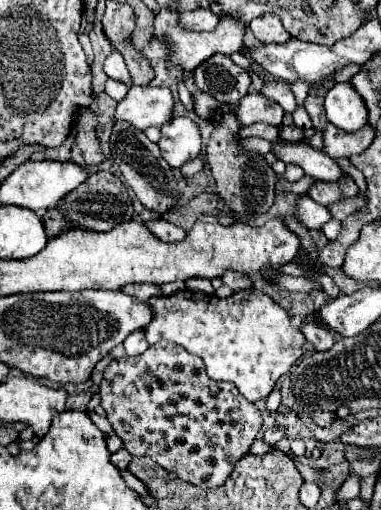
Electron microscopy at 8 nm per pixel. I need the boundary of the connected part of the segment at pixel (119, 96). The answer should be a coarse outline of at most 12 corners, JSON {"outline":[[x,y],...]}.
{"outline":[[106,81],[106,93],[112,99],[122,101],[128,93],[122,81]]}

